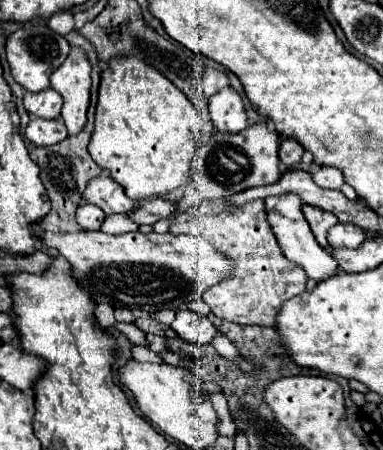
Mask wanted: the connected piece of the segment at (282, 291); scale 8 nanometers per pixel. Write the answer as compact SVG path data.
M204 201L196 207L186 209L180 213L168 229L172 235L190 233L200 235L208 243L212 243L218 251L226 253L230 259L236 261L234 277L228 281L222 281L220 285L208 289L204 293L204 301L208 303L210 311L230 323L238 325L260 325L260 327L272 327L278 307L290 299L300 295L306 289L306 273L296 265L294 261L288 261L276 243L276 237L272 235L272 229L266 221L264 201L248 201L244 205L222 205L214 215L210 213L210 201Z

